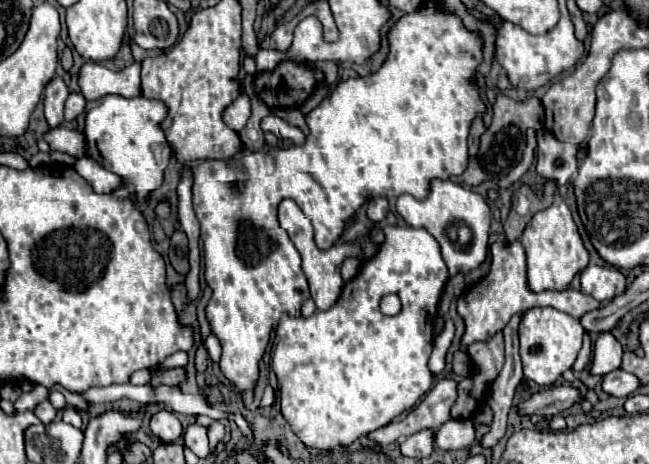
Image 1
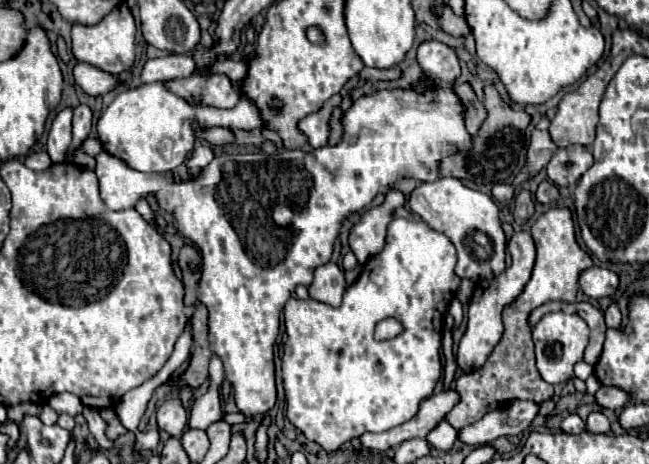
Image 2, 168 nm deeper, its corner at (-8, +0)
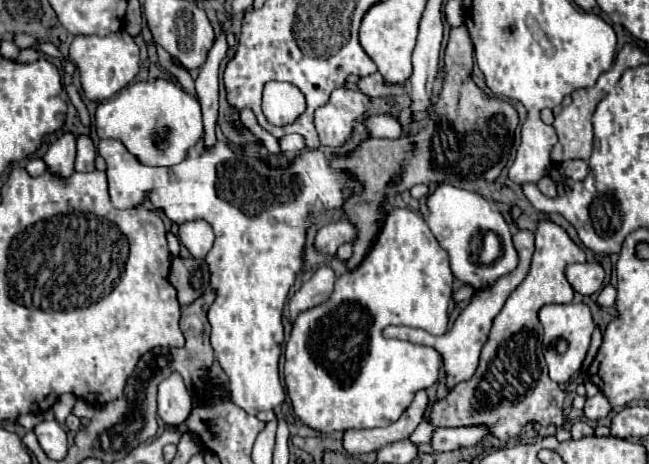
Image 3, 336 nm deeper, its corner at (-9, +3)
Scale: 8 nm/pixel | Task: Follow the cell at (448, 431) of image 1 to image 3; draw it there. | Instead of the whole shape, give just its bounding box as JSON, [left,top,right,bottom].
[409,421,433,445]

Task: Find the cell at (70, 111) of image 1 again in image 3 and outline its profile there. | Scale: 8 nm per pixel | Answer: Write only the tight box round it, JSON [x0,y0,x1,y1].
[75,135,95,173]

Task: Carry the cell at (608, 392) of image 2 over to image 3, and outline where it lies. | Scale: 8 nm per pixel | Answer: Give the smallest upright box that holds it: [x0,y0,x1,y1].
[583,393,611,421]

